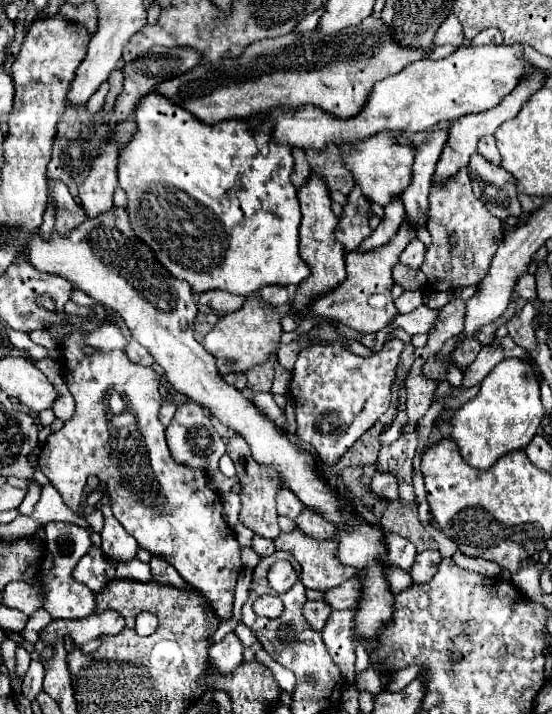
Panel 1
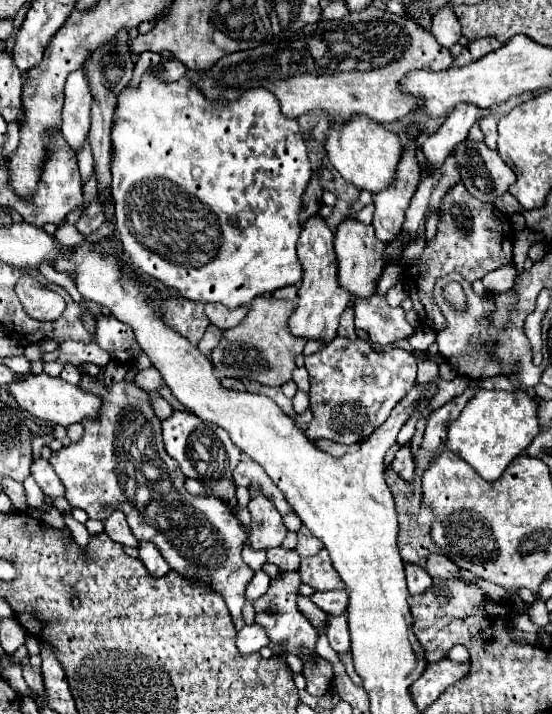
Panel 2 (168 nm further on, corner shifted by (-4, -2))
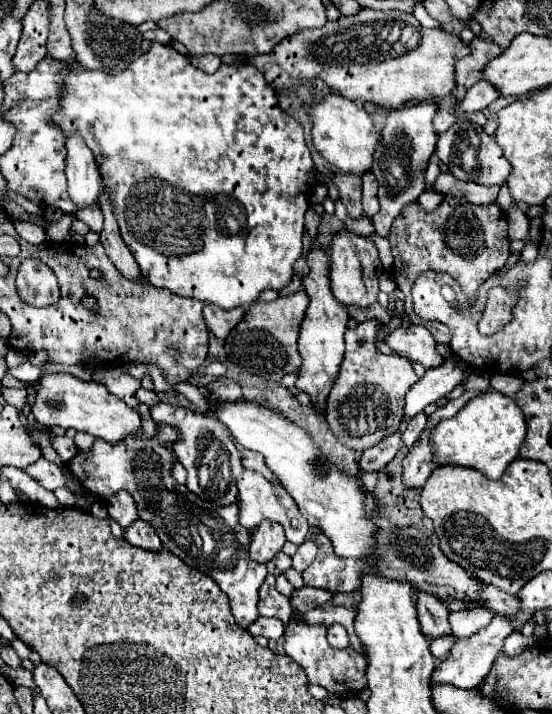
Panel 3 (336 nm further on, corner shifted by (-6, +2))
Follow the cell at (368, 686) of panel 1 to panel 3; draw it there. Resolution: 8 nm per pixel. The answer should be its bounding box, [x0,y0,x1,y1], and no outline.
[284,616,368,698]

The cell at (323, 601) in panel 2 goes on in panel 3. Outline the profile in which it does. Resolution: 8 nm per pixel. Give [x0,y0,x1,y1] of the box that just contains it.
[290,588,334,612]

